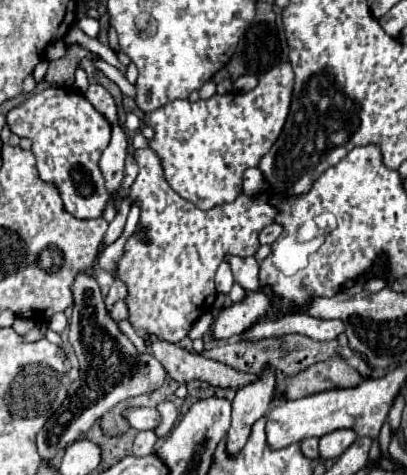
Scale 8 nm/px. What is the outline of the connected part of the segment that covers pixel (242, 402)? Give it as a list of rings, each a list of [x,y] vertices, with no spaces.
[[[264,365],[264,371],[254,383],[244,385],[236,391],[236,397],[232,401],[232,427],[226,437],[226,447],[230,455],[236,455],[244,447],[252,425],[270,411],[274,387],[276,373],[270,365]]]

